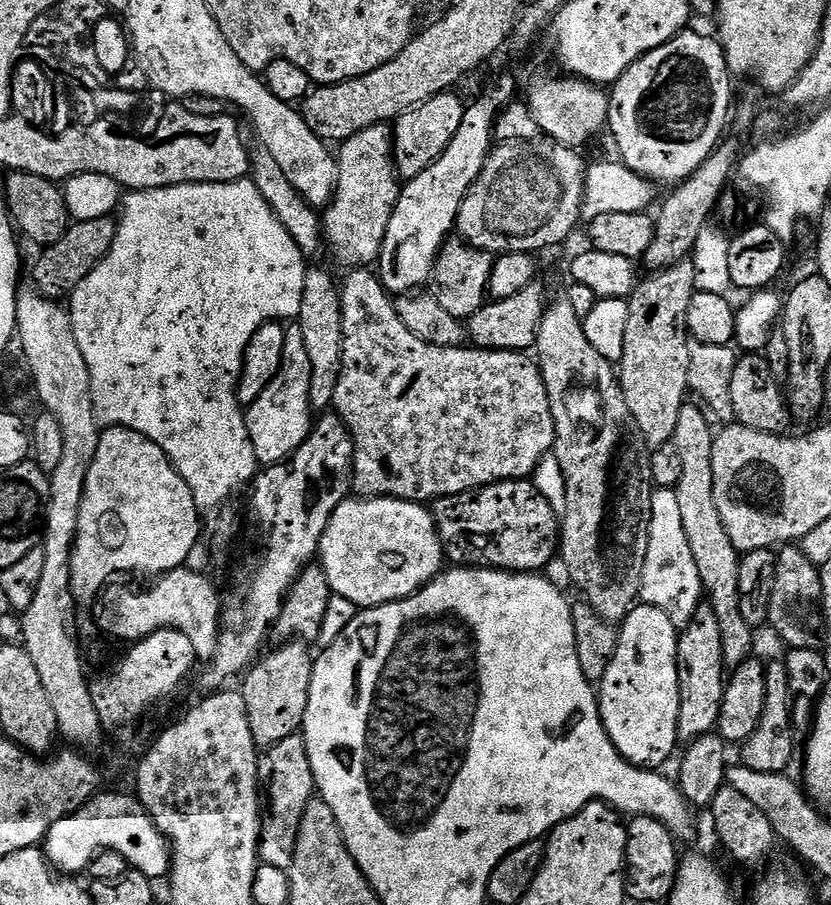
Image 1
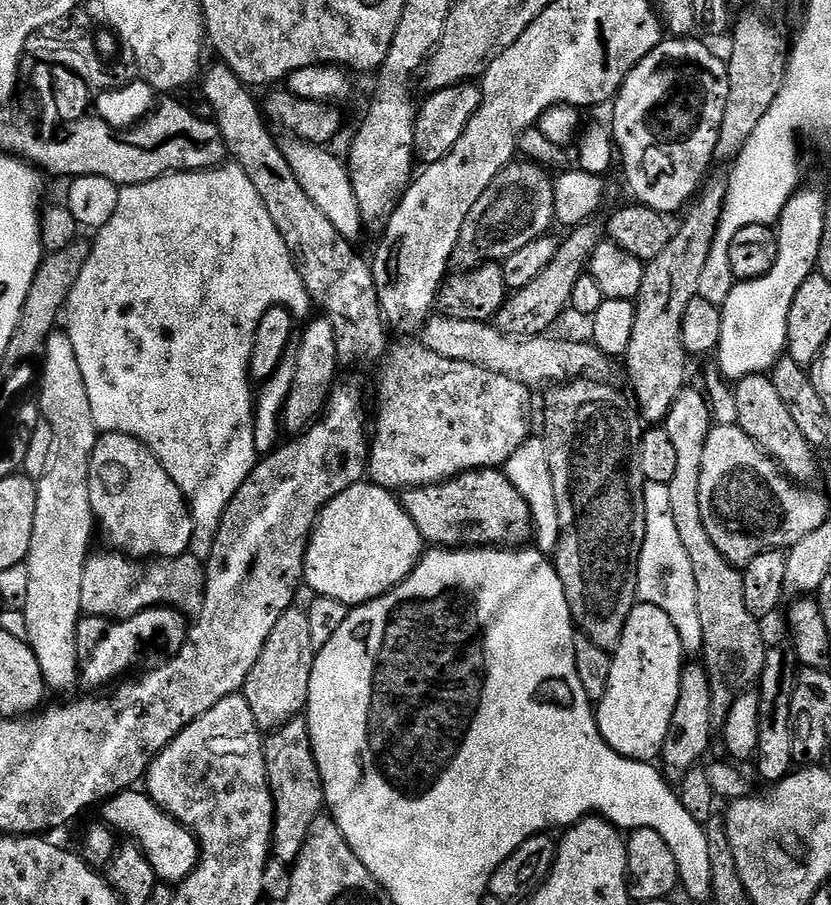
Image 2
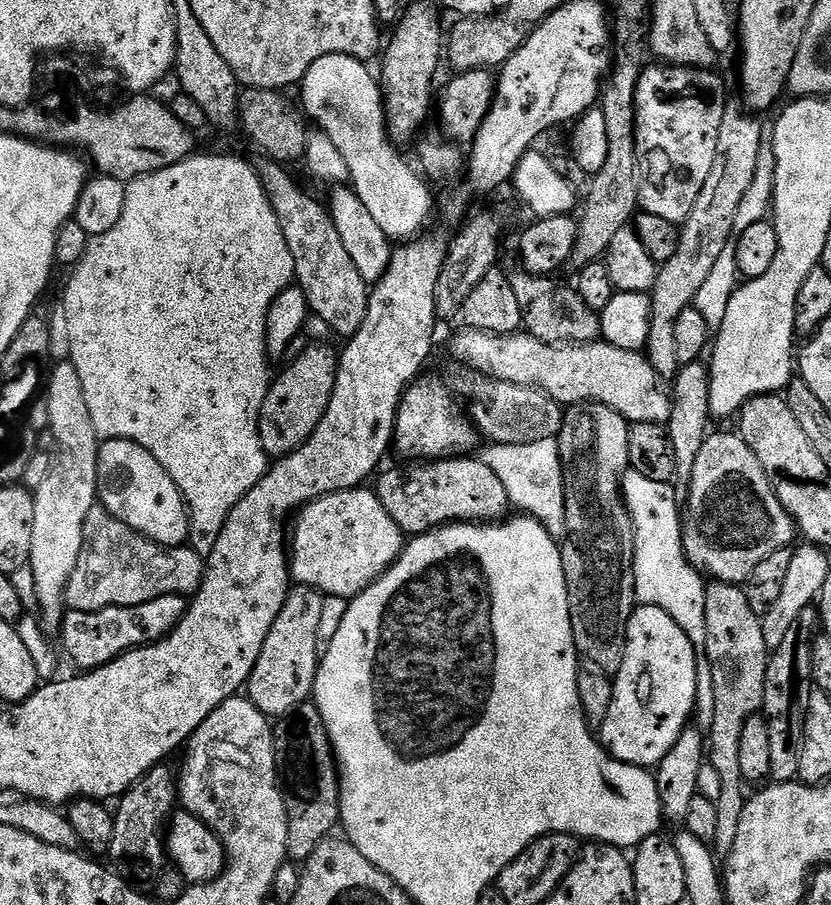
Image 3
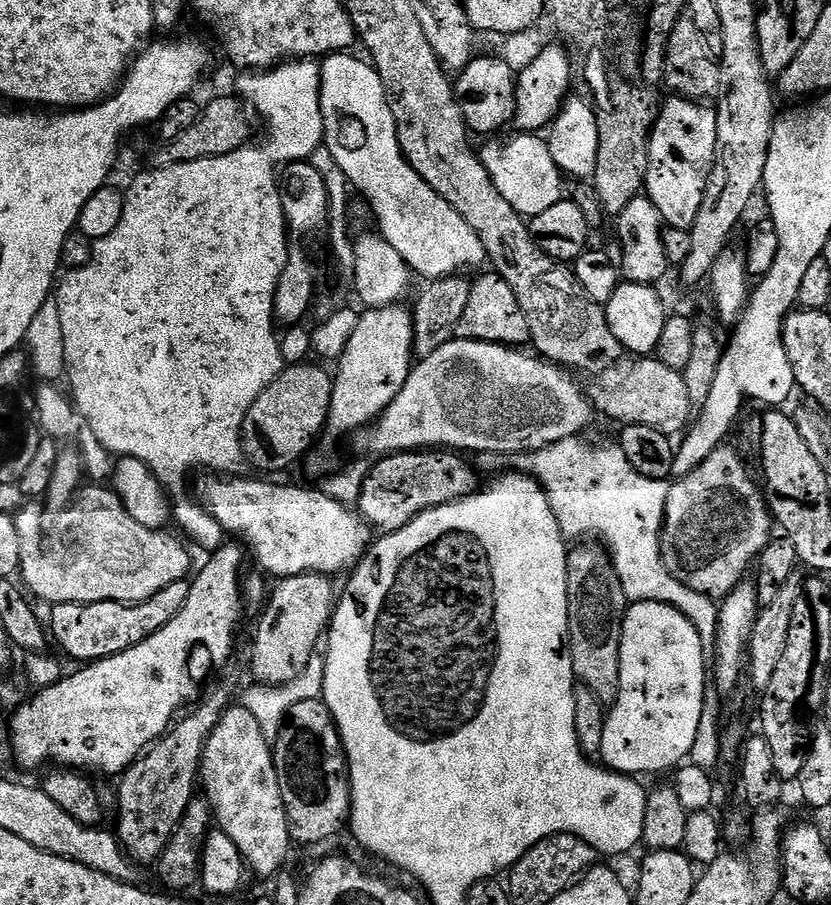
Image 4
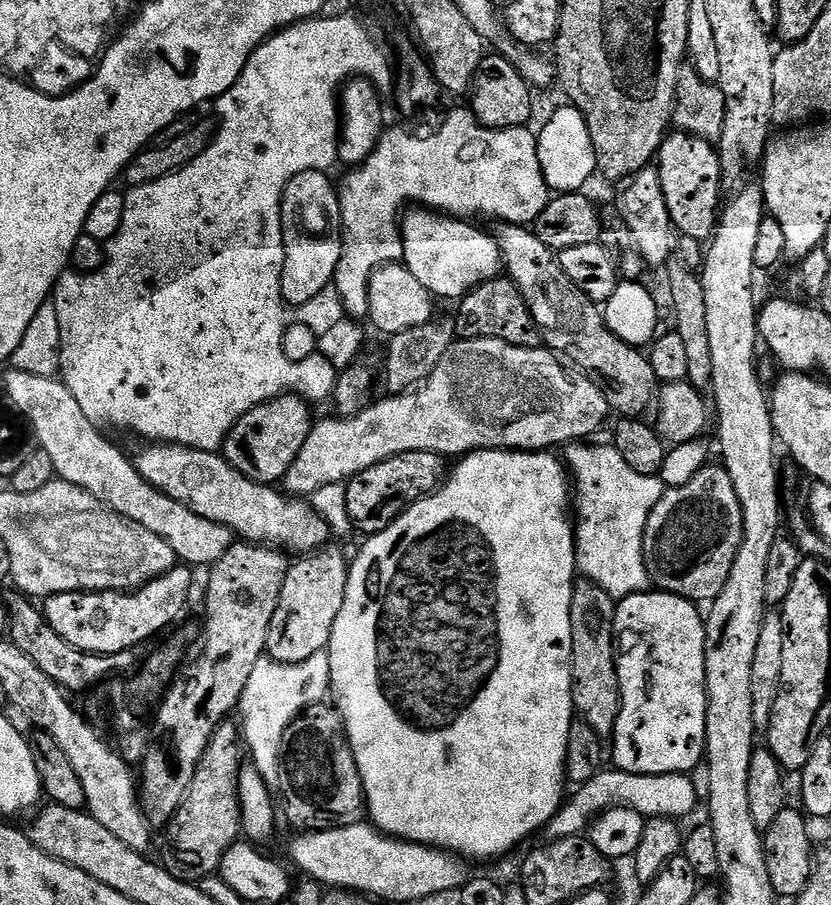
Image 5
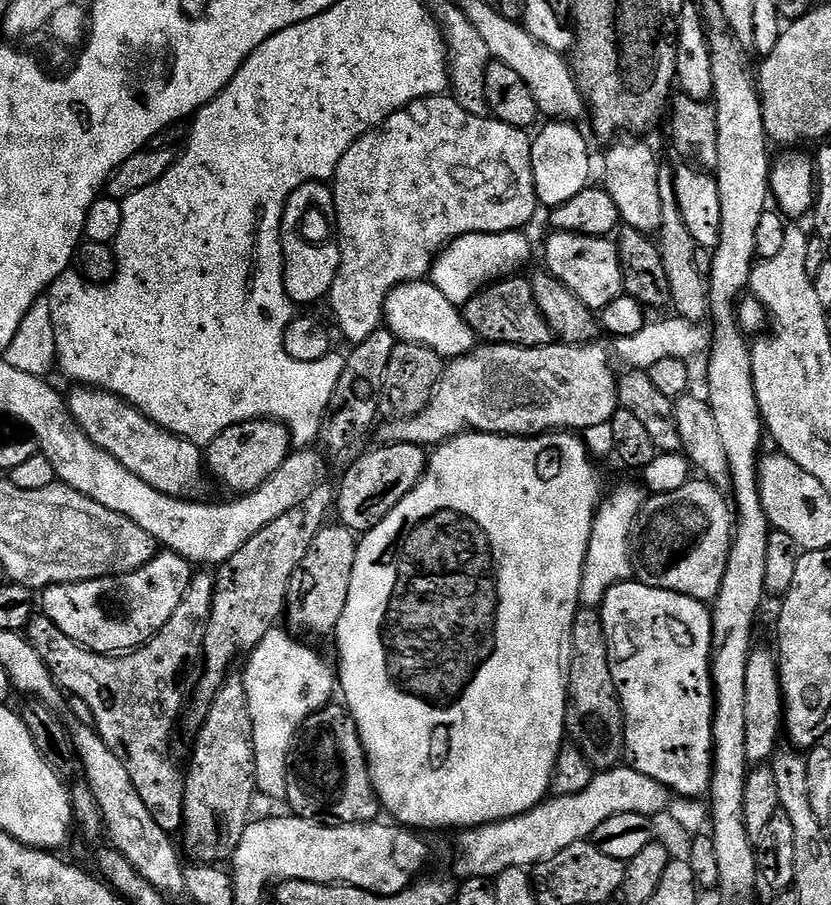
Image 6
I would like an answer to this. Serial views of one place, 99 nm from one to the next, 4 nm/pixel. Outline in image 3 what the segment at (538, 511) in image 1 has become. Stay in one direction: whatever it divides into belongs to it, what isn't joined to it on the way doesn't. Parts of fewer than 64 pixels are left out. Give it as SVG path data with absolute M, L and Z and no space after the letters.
M457 454L451 458L401 465L389 472L381 471L374 491L386 508L386 514L390 514L409 537L421 536L445 524L491 524L509 515L506 486L502 486L494 470L475 455Z

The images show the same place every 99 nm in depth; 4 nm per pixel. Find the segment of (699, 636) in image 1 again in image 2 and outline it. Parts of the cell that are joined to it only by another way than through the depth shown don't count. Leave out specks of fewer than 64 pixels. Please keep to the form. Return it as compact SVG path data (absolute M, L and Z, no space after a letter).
M696 662L685 663L680 674L678 690L678 706L674 710L674 718L670 722L670 730L666 734L662 753L663 771L667 779L680 782L701 763L700 759L708 752L712 744L712 699L710 698L710 678L703 666Z

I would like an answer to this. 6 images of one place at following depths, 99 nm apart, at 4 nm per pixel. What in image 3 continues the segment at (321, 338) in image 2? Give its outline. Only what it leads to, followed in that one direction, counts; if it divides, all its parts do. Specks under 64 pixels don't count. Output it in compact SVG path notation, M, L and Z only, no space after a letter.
M309 346L302 350L302 354L287 365L289 368L277 380L275 377L271 381L258 417L260 444L268 457L289 456L312 437L318 422L322 422L334 394L334 382L340 365L337 349L326 347Z

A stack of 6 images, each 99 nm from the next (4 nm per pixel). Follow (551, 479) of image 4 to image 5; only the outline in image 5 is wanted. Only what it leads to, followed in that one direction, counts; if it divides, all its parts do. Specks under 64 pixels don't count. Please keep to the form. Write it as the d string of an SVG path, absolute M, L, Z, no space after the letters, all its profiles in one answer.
M573 442L566 448L566 467L574 485L576 567L583 579L593 580L613 598L647 592L650 577L644 561L644 531L666 485L659 476L638 474L611 443L592 443L596 442Z

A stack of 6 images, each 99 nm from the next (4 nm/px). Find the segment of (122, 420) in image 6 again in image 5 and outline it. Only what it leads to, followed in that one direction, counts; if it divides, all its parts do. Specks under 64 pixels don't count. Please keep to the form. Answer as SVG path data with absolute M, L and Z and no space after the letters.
M148 442L134 452L138 474L162 494L182 502L186 510L194 510L210 522L226 526L241 541L250 544L267 544L285 553L307 554L325 547L328 524L308 505L304 498L293 498L271 484L259 484L246 478L219 451L207 452L181 444Z

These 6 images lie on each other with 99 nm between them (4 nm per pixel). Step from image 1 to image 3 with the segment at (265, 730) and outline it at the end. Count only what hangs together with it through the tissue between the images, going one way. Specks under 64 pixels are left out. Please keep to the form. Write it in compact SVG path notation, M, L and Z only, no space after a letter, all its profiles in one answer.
M296 586L291 589L282 606L278 610L278 618L274 618L274 626L270 626L270 634L266 634L266 642L262 642L262 654L258 654L258 662L250 674L246 685L247 699L264 716L279 718L288 716L299 704L305 703L313 695L316 687L316 669L320 666L322 649L318 642L318 621L322 614L324 596L315 588Z

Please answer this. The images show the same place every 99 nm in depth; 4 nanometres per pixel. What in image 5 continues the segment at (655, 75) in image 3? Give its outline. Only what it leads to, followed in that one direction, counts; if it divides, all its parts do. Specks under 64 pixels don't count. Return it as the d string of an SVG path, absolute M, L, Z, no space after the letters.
M676 130L664 138L664 145L658 153L658 171L673 228L680 236L689 236L701 242L711 241L722 208L719 151L707 140Z

